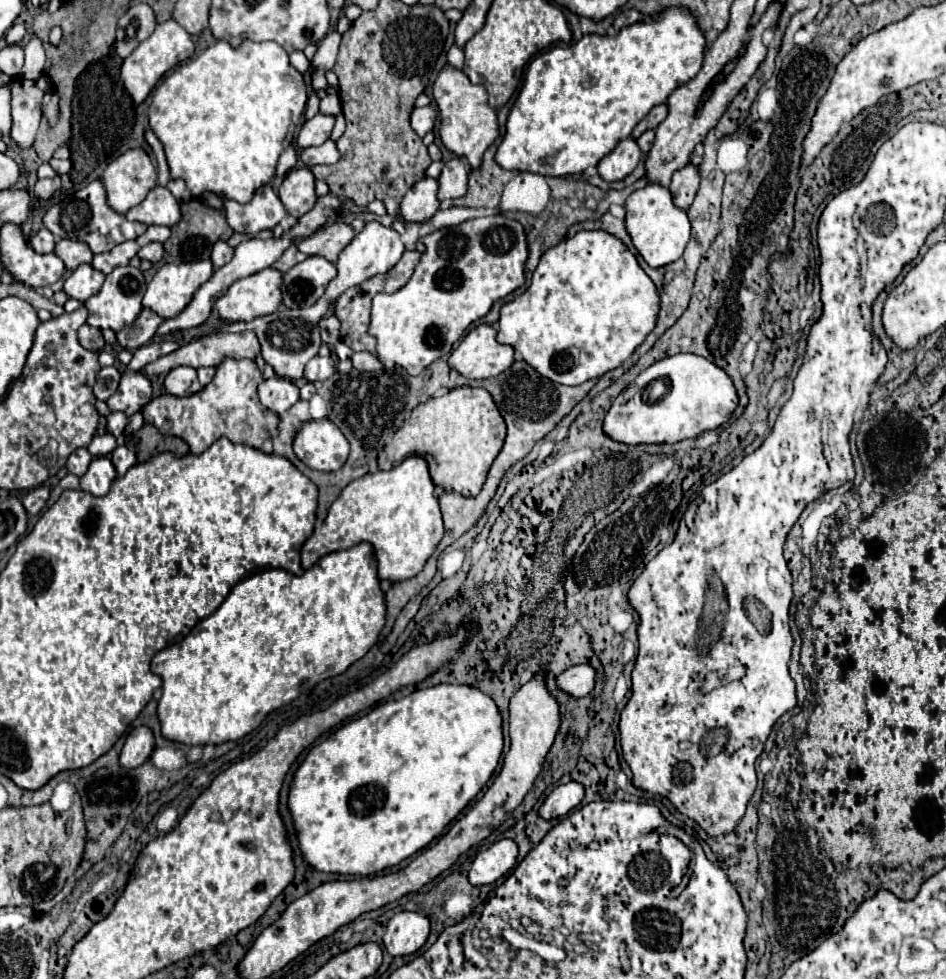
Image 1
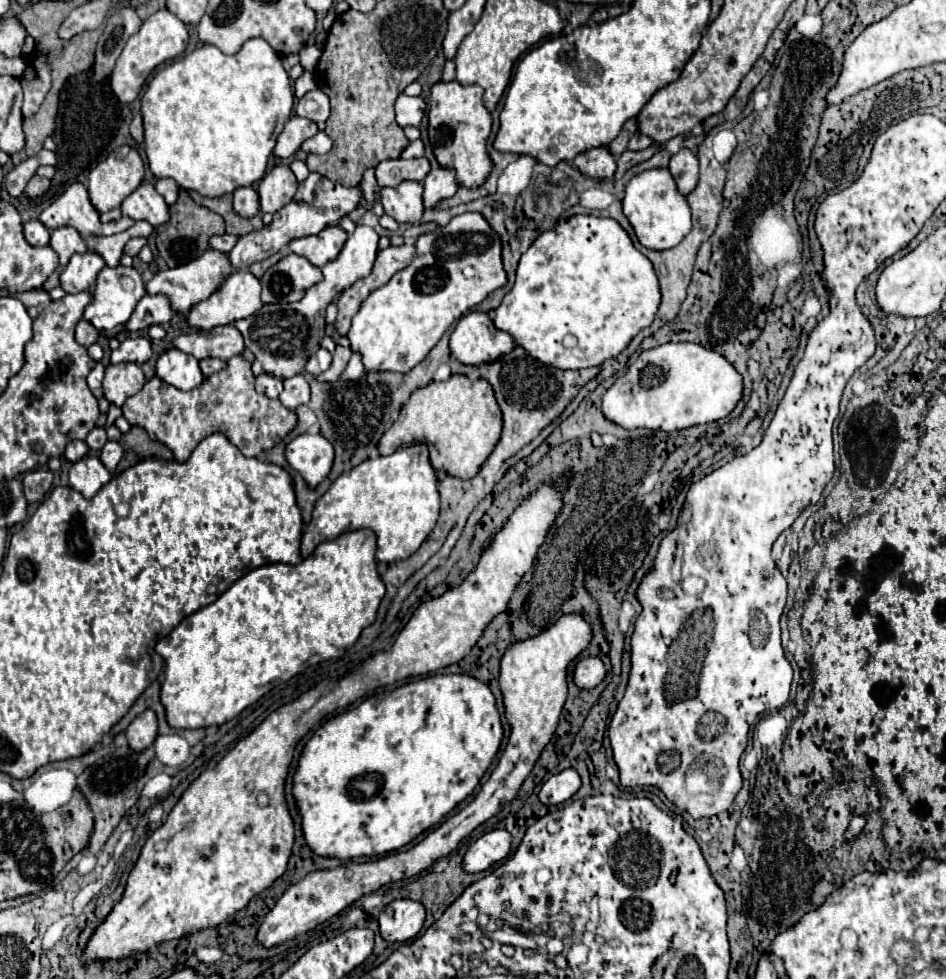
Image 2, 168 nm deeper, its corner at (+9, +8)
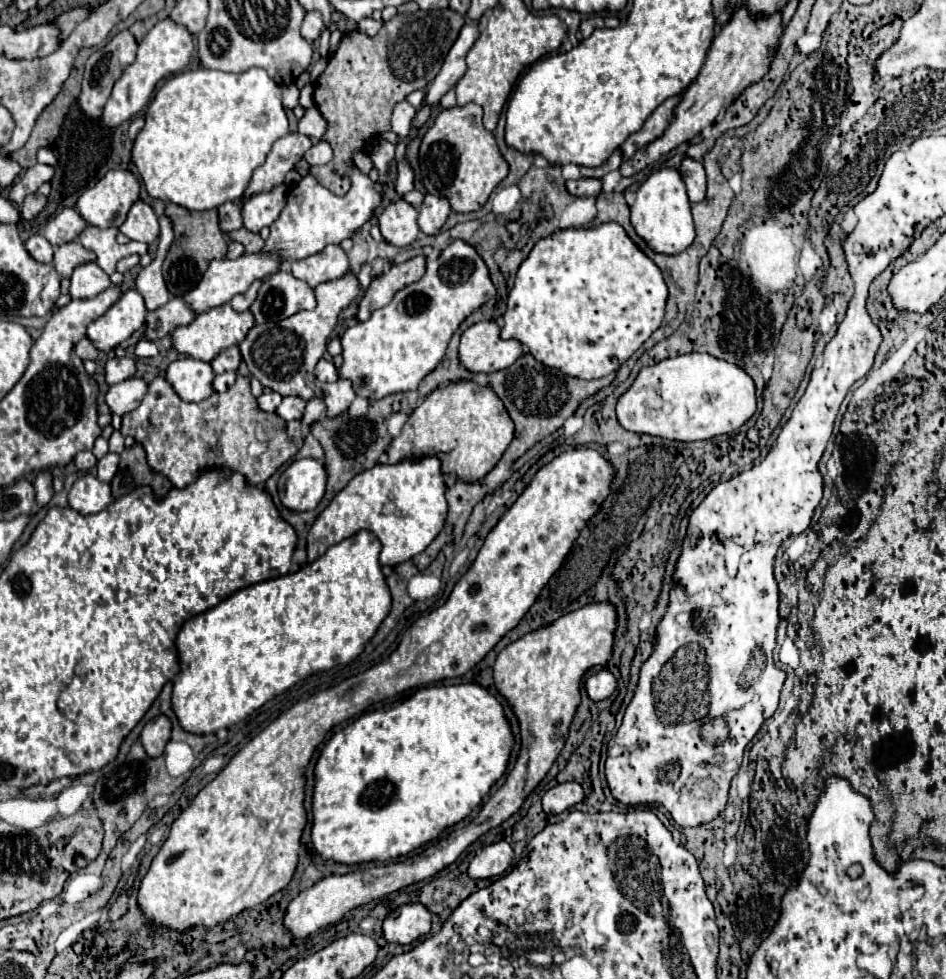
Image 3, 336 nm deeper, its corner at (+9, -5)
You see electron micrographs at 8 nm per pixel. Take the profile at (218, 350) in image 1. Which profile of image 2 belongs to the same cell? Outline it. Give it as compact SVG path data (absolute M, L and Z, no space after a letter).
M221 325L211 331L197 331L173 339L173 347L191 353L195 359L217 357L229 361L235 355L243 353L243 337L233 325Z

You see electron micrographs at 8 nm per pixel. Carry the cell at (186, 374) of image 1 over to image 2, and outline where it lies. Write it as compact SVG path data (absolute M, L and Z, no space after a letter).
M179 349L165 351L157 359L155 371L165 383L169 383L181 391L189 391L189 389L201 385L201 381L205 379L199 369L199 361L195 357L189 357L189 353L181 353Z

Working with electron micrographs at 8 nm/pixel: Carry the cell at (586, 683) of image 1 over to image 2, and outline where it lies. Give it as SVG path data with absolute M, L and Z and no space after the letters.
M599 657L581 659L575 667L575 673L573 673L575 685L581 689L593 689L605 679L605 673L607 673L607 669Z

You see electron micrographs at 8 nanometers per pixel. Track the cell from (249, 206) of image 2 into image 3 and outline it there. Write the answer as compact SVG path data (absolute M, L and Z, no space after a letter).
M225 202L219 206L219 226L223 232L231 232L243 226L241 202Z

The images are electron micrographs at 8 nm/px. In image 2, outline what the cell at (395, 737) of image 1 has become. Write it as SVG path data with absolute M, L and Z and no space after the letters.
M429 675L425 679L405 683L383 697L367 697L355 709L349 709L337 717L331 717L325 725L321 725L313 733L313 737L307 741L307 745L301 753L297 773L293 779L295 781L293 793L297 799L299 813L303 817L303 833L305 833L307 845L317 855L337 857L337 859L385 855L389 851L401 849L403 845L411 843L419 833L437 825L449 811L453 811L453 807L457 807L463 799L467 799L473 793L473 789L477 787L477 783L481 781L481 777L485 775L489 765L493 763L493 759L501 747L501 741L503 741L503 725L501 725L501 717L499 717L499 711L495 705L495 697L485 683L477 681L471 675Z

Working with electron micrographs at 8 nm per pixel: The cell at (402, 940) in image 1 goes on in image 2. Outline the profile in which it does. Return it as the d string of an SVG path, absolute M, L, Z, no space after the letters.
M395 899L379 915L381 937L389 943L413 939L425 921L425 907L419 901Z

